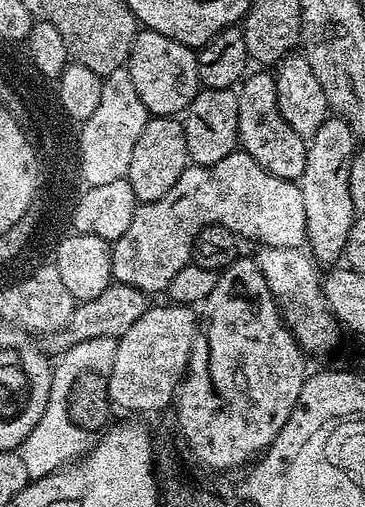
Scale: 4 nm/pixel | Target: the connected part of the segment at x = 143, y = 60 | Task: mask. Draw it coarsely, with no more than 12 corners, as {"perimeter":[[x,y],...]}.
{"perimeter":[[137,30],[126,64],[149,116],[176,117],[202,90],[196,51]]}

